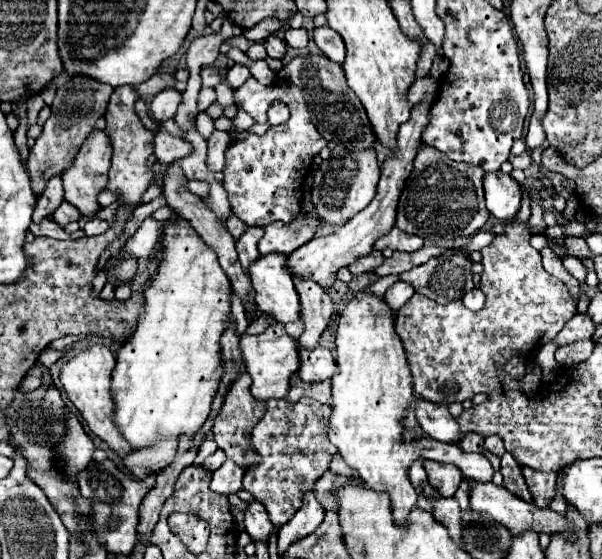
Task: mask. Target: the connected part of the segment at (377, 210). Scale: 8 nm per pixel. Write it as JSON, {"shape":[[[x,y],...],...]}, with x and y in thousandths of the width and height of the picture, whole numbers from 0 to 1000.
{"shape":[[[701,179],[698,186],[691,186],[684,193],[681,215],[671,218],[658,240],[658,265],[654,272],[648,272],[648,279],[635,290],[631,301],[631,326],[625,336],[625,351],[618,354],[618,361],[598,376],[588,390],[581,390],[568,408],[561,408],[558,415],[545,419],[545,422],[525,422],[515,433],[508,433],[505,440],[498,440],[498,447],[488,447],[478,465],[475,476],[478,483],[485,476],[492,476],[492,483],[498,483],[498,490],[512,490],[512,497],[525,501],[535,515],[551,512],[551,504],[558,501],[558,487],[578,472],[585,472],[588,465],[611,458],[618,451],[621,433],[635,422],[645,419],[654,401],[658,401],[658,376],[661,376],[661,354],[668,347],[671,326],[684,308],[684,290],[701,261],[701,236],[711,225],[711,204],[714,204],[718,182]]]}

